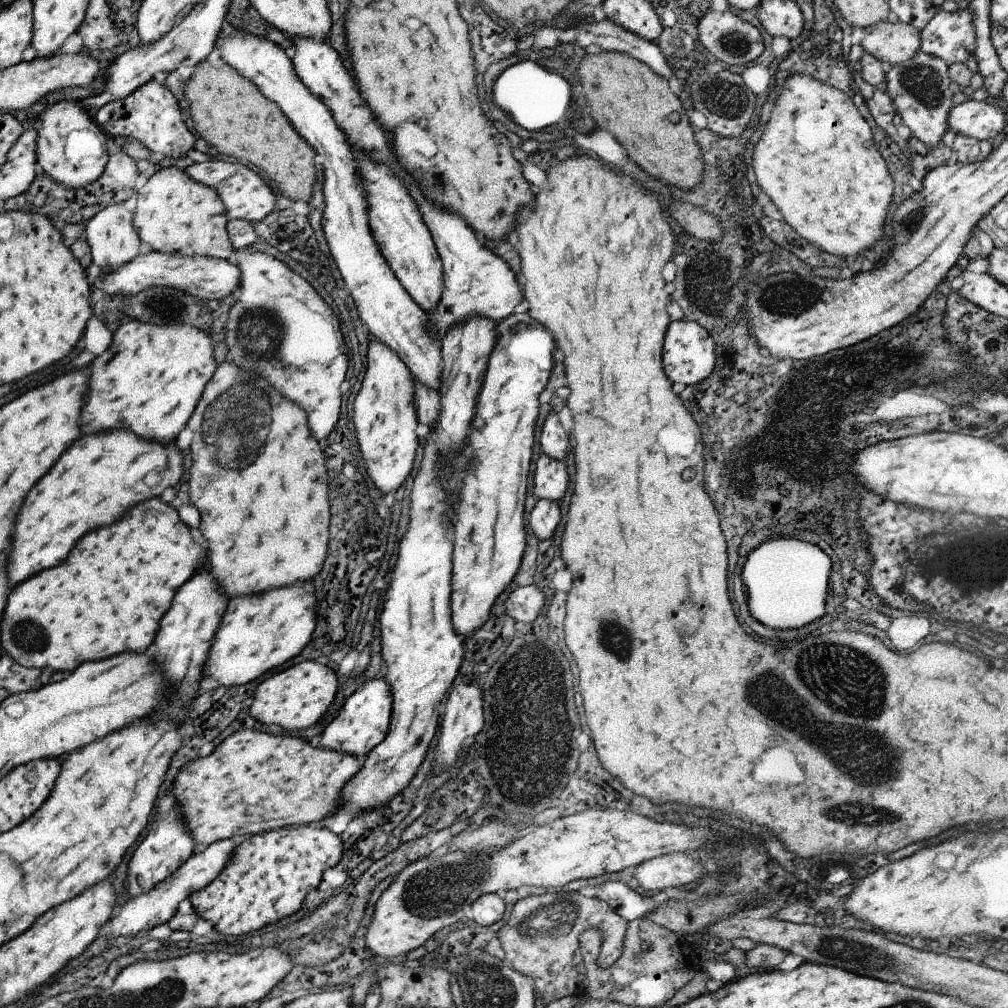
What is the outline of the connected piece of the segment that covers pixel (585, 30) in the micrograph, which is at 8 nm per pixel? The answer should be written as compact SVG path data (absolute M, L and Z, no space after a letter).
M595 14L595 16L597 16L595 22L575 24L575 30L577 30L575 42L581 48L587 44L595 44L603 50L617 50L621 54L633 56L635 60L643 60L645 64L649 64L649 68L653 68L653 72L657 72L667 80L673 76L669 64L665 62L665 56L661 54L655 42L643 40L637 34L631 34L629 30L603 18L601 14Z

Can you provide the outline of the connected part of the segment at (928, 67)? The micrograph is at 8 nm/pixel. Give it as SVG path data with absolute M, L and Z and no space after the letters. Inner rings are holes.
M919 54L907 62L897 66L889 66L885 70L885 92L891 96L903 126L911 130L911 136L921 140L925 146L935 148L939 140L949 132L947 130L947 114L951 110L951 92L949 92L949 66L931 54Z

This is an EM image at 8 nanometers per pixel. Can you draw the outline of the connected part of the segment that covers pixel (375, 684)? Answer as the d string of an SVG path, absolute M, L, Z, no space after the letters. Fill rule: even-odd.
M369 680L361 686L361 690L355 690L351 696L347 696L339 710L341 712L321 732L319 748L351 754L355 758L365 758L389 734L387 728L391 728L391 718L393 718L391 686L385 680Z

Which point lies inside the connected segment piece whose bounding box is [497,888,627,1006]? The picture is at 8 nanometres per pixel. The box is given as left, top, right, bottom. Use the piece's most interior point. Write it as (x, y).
(539, 940)

